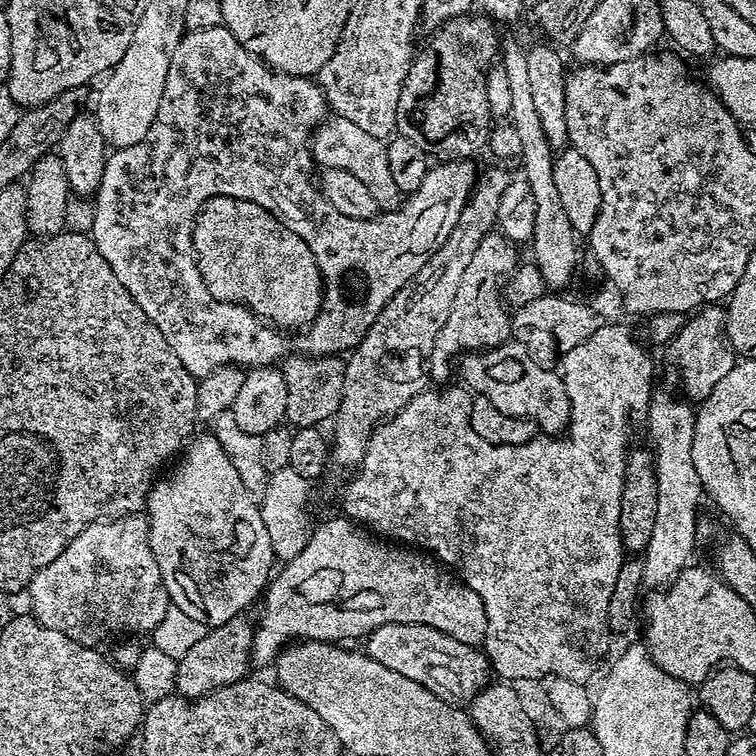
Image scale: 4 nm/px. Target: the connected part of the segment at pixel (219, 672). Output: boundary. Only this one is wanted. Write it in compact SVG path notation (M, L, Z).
M238 615L222 626L208 628L204 637L176 661L176 692L179 695L197 700L224 684L236 683L249 675L254 624L244 619L248 618Z

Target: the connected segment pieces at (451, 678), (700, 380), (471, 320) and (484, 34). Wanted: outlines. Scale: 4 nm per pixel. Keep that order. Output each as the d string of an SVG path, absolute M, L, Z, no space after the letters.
M430 625L378 626L369 632L363 644L363 651L374 662L382 662L382 666L402 674L402 678L410 678L423 688L433 688L456 702L471 701L473 696L477 696L490 683L488 657L479 647L463 644L449 633L443 633Z
M705 306L695 309L683 321L677 334L667 345L668 356L676 367L676 376L684 387L683 395L692 402L702 402L730 374L730 370L738 363L738 357L728 342L724 332L725 309L720 306Z
M490 234L482 238L478 250L474 250L474 258L470 258L462 274L458 294L454 294L454 306L450 306L450 314L446 314L446 326L442 326L442 330L438 330L438 338L434 338L434 350L428 357L426 369L431 379L433 376L436 380L444 380L451 372L453 375L454 358L465 352L487 350L497 344L509 343L512 317L502 295L500 276L508 278L516 271L516 250L517 245L503 234Z
M465 14L455 16L440 25L431 33L432 56L436 59L436 85L429 96L424 96L416 104L416 92L412 86L405 86L398 98L396 111L396 132L410 138L410 142L422 146L429 157L441 161L466 160L475 157L475 152L485 147L490 131L490 113L486 102L486 78L488 69L493 67L498 53L501 51L501 37L496 37L497 25L487 15Z

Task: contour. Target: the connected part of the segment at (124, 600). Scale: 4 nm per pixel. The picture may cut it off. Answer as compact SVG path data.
M140 514L121 516L118 520L101 520L98 524L86 526L86 530L82 530L82 534L78 534L78 538L74 538L74 542L70 542L54 562L50 562L50 566L42 566L42 570L34 574L26 590L32 603L31 615L38 623L89 646L100 646L103 640L120 636L123 632L151 634L170 607L168 591L148 541L148 521Z

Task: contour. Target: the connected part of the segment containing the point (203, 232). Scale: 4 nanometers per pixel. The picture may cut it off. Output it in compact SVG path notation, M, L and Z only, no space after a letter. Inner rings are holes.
M211 196L201 205L192 226L192 255L202 282L214 298L222 302L240 304L255 316L277 329L300 328L308 325L320 313L322 303L322 277L320 266L306 242L282 221L275 220L252 200L236 200L233 196Z

